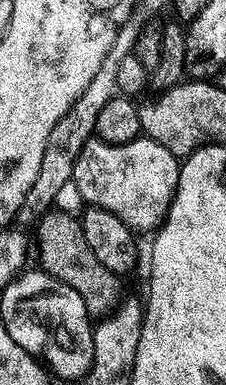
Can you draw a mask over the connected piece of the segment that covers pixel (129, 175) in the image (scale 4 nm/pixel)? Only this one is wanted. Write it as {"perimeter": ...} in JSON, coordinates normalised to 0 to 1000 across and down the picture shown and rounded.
{"perimeter":[[[633,353],[575,364],[575,374],[469,374],[447,358],[403,356],[345,395],[319,439],[314,481],[332,483],[336,501],[367,509],[376,527],[434,540],[469,540],[469,551],[504,551],[522,571],[540,571],[593,603],[619,597],[686,600],[743,556],[761,512],[779,504],[779,478],[796,455],[801,413],[761,403],[717,374],[677,358]]]}

